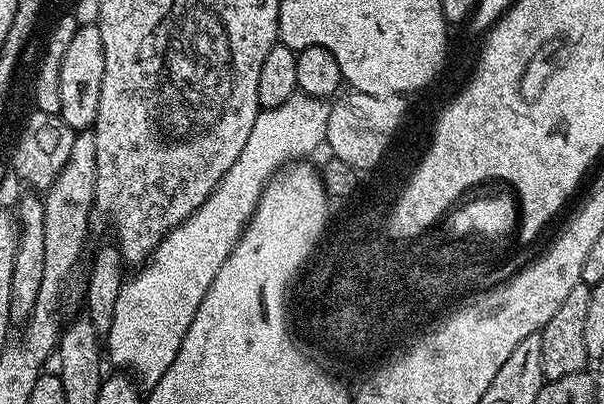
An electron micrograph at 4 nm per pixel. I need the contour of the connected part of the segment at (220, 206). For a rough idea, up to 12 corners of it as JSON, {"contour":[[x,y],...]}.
{"contour":[[331,103],[260,110],[229,173],[117,293],[105,355],[161,381],[267,182]]}

